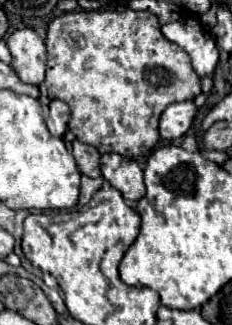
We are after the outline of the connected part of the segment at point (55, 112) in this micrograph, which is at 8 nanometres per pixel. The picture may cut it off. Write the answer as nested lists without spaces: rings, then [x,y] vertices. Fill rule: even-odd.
[[[54,99],[50,101],[50,117],[56,125],[56,133],[62,137],[66,133],[66,127],[68,127],[68,121],[70,121],[70,109],[64,101],[60,99]]]

